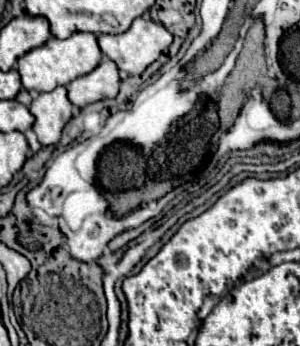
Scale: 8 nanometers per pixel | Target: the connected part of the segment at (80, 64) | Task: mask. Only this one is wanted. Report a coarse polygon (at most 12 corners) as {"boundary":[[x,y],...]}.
{"boundary":[[94,33],[52,37],[18,59],[28,91],[52,91],[94,71]]}

